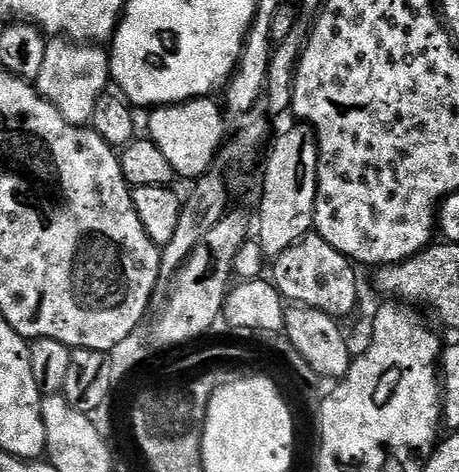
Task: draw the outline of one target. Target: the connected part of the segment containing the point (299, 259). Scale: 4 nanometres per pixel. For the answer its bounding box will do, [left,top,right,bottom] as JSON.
[272,234,358,318]

